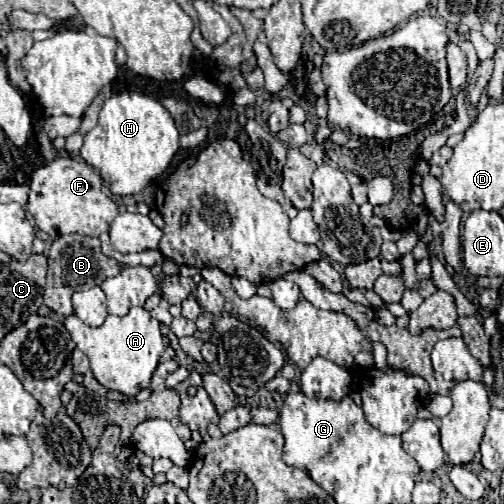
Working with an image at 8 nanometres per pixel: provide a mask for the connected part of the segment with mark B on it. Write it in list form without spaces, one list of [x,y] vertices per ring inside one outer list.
[[[80,234],[60,236],[50,246],[50,254],[48,254],[48,278],[46,278],[46,290],[44,290],[44,304],[52,308],[56,314],[70,316],[72,314],[72,294],[76,292],[76,288],[100,286],[106,278],[118,275],[122,267],[122,264],[114,258],[102,256],[98,238],[88,238]]]

